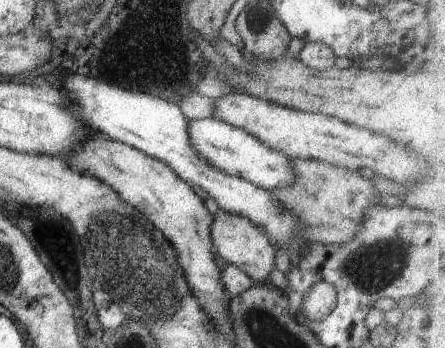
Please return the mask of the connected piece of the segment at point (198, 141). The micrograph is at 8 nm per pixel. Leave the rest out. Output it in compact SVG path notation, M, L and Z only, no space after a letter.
M218 118L189 121L188 135L190 135L190 143L194 145L194 151L198 151L211 166L229 175L250 181L257 187L268 190L286 188L294 184L297 179L292 158L287 154L267 147L247 130L233 127Z

